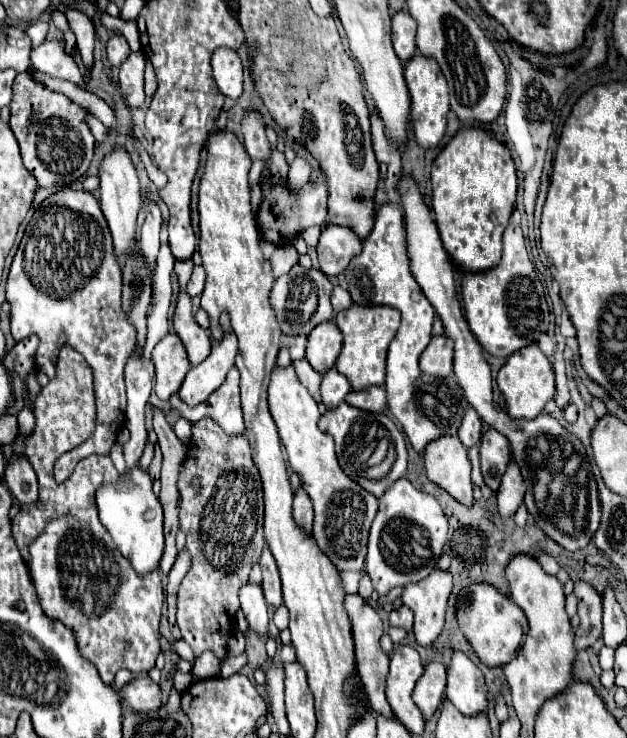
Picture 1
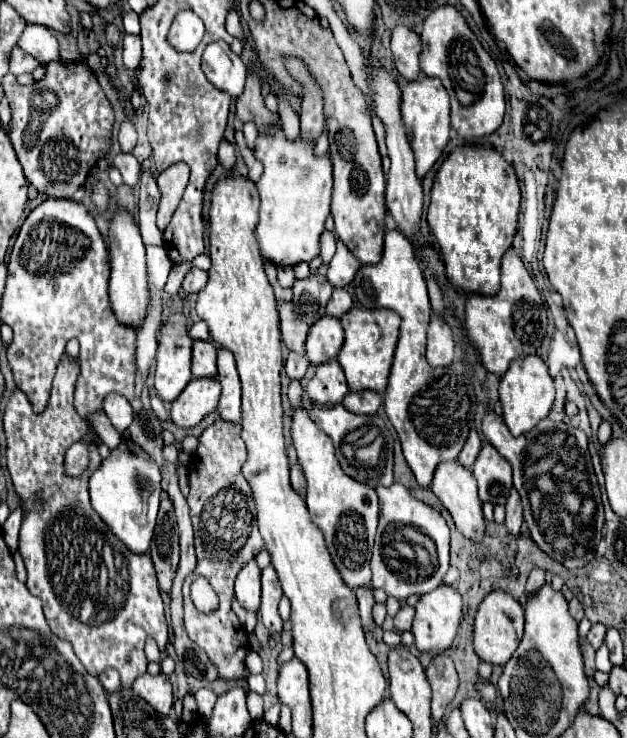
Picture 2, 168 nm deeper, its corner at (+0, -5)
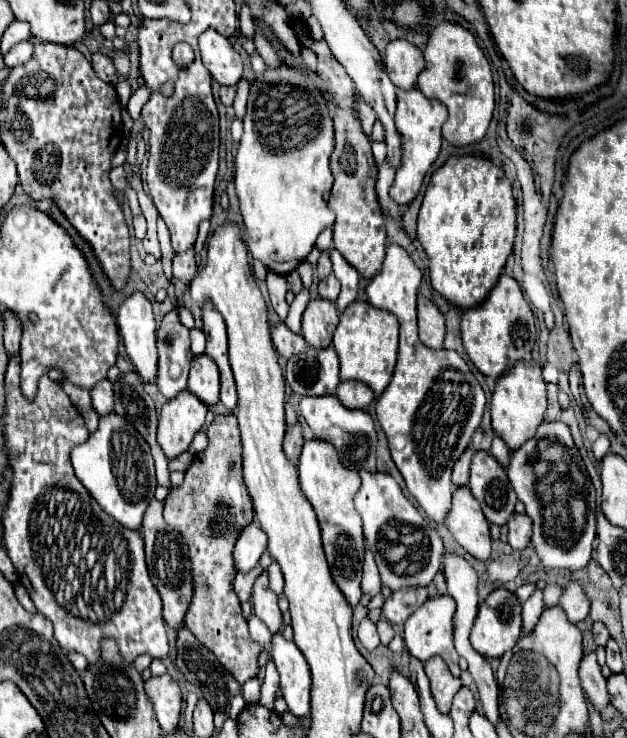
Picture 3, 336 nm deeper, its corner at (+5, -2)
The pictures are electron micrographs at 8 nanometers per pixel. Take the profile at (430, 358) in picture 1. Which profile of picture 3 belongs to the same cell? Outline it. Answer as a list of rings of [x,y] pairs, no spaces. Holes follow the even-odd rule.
[[[418,295],[418,331],[420,341],[430,349],[442,349],[444,343],[444,317],[438,307],[424,295]]]

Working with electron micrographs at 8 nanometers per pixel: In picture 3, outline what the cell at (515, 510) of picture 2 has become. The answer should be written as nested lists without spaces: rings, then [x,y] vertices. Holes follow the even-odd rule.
[[[512,515],[508,521],[508,543],[512,545],[512,549],[522,551],[532,537],[532,519],[528,515]]]

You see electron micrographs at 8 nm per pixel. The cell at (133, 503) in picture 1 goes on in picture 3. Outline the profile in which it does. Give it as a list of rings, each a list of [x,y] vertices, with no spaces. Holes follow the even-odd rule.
[[[118,413],[102,415],[98,421],[98,429],[88,435],[86,443],[72,449],[70,461],[76,477],[106,513],[110,513],[120,525],[140,529],[144,511],[154,499],[156,477],[150,447],[130,421],[126,421]]]

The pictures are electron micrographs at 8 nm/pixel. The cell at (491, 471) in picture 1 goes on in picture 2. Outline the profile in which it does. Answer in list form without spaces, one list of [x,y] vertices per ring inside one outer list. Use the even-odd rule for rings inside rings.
[[[489,442],[483,444],[483,448],[475,460],[473,476],[477,480],[481,502],[505,504],[505,500],[513,488],[511,464],[507,464],[507,460]]]

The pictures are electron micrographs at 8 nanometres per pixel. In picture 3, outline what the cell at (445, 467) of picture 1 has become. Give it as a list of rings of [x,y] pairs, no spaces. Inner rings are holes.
[[[468,487],[454,489],[452,509],[446,523],[452,537],[476,559],[490,559],[490,527],[486,517],[482,517],[482,509]]]

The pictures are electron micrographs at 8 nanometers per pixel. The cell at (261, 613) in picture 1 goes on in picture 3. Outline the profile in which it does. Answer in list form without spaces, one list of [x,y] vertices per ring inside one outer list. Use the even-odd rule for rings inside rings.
[[[252,521],[242,529],[234,547],[234,561],[238,571],[250,571],[258,563],[260,555],[266,549],[266,541],[266,533],[258,527],[258,523]]]

